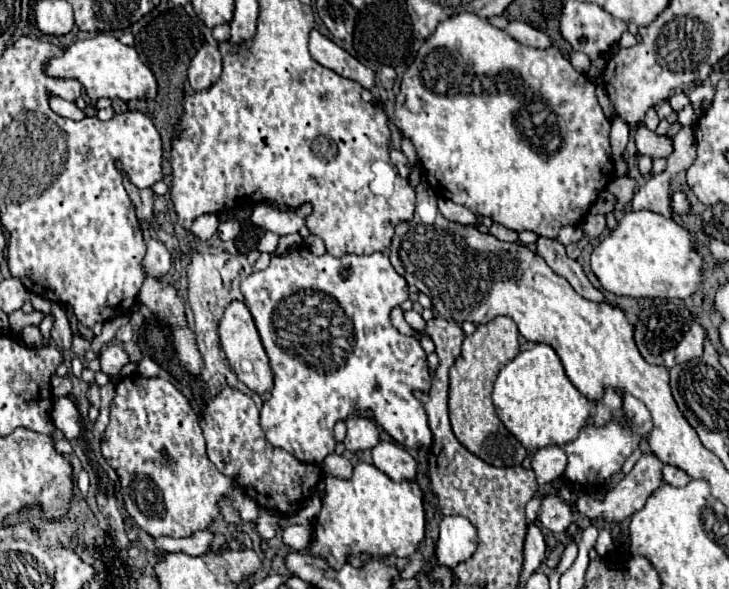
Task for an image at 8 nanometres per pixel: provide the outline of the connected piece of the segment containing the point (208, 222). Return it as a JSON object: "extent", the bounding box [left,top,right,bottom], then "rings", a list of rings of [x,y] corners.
{"extent":[190,214,218,242],"rings":[[[206,214],[206,216],[200,216],[200,218],[192,224],[190,232],[192,232],[198,240],[206,242],[212,234],[216,234],[216,228],[218,228],[218,216],[216,216],[216,214]]]}

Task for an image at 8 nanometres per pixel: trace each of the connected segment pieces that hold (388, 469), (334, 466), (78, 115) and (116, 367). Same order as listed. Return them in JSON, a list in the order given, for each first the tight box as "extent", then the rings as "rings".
[{"extent":[372,442,416,482],"rings":[[[380,442],[372,448],[374,466],[382,470],[394,482],[414,482],[416,480],[416,460],[410,452],[392,442]]]},{"extent":[322,454,352,478],"rings":[[[338,454],[326,456],[326,460],[322,462],[322,470],[324,470],[324,474],[332,474],[336,478],[352,476],[352,464],[344,456],[338,456]]]},{"extent":[50,98,84,120],"rings":[[[52,98],[50,108],[58,116],[64,116],[64,118],[70,118],[70,120],[82,120],[84,118],[84,112],[74,102],[68,102],[68,100],[62,100],[62,98]]]},{"extent":[100,344,130,378],"rings":[[[112,344],[104,350],[104,354],[100,354],[100,370],[104,370],[110,378],[114,378],[128,362],[130,356],[122,344]]]}]

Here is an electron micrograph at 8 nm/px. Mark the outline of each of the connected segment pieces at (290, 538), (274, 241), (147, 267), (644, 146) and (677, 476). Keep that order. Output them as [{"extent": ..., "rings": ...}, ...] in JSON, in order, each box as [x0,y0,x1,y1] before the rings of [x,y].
[{"extent":[284,524,312,552],"rings":[[[290,524],[284,528],[284,544],[296,552],[304,552],[312,540],[312,526]]]},{"extent":[258,232,280,254],"rings":[[[266,232],[258,244],[258,250],[260,252],[268,252],[268,254],[274,254],[276,248],[278,248],[278,242],[280,242],[280,236],[274,234],[274,232]]]},{"extent":[142,238,172,278],"rings":[[[150,238],[146,242],[146,246],[148,246],[148,252],[146,252],[146,258],[142,262],[144,272],[150,276],[158,276],[158,278],[164,276],[172,264],[172,256],[170,256],[168,248],[156,238]]]},{"extent":[636,124,674,158],"rings":[[[644,124],[636,130],[636,148],[642,156],[648,158],[668,158],[674,152],[674,146],[664,136],[658,136],[656,132],[650,132]]]},{"extent":[662,464,690,486],"rings":[[[670,464],[664,466],[662,478],[664,478],[664,482],[670,484],[670,486],[686,486],[686,484],[690,482],[690,476],[688,476],[684,470],[680,470],[680,468],[676,468],[676,466],[670,466]]]}]

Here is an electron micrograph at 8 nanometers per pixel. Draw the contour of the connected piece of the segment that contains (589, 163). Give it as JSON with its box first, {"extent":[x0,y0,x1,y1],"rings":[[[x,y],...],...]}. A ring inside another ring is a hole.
{"extent":[394,12,614,238],"rings":[[[468,12],[456,14],[456,16],[440,22],[438,28],[430,34],[430,38],[420,46],[414,62],[408,66],[406,74],[402,76],[400,94],[396,100],[394,124],[400,130],[400,134],[414,144],[418,158],[426,170],[428,184],[440,198],[448,198],[456,204],[468,206],[474,214],[488,216],[496,224],[502,224],[516,232],[530,230],[544,238],[556,238],[562,226],[578,226],[584,220],[584,216],[588,214],[592,202],[596,200],[596,194],[600,190],[604,190],[610,184],[610,180],[614,178],[614,164],[610,164],[610,142],[608,142],[610,120],[604,116],[604,112],[596,100],[594,84],[584,74],[576,72],[572,68],[572,64],[560,54],[558,48],[554,48],[554,46],[550,46],[548,50],[528,48],[524,44],[518,44],[508,32],[504,32],[504,30],[480,20],[476,14],[468,14]]]}

